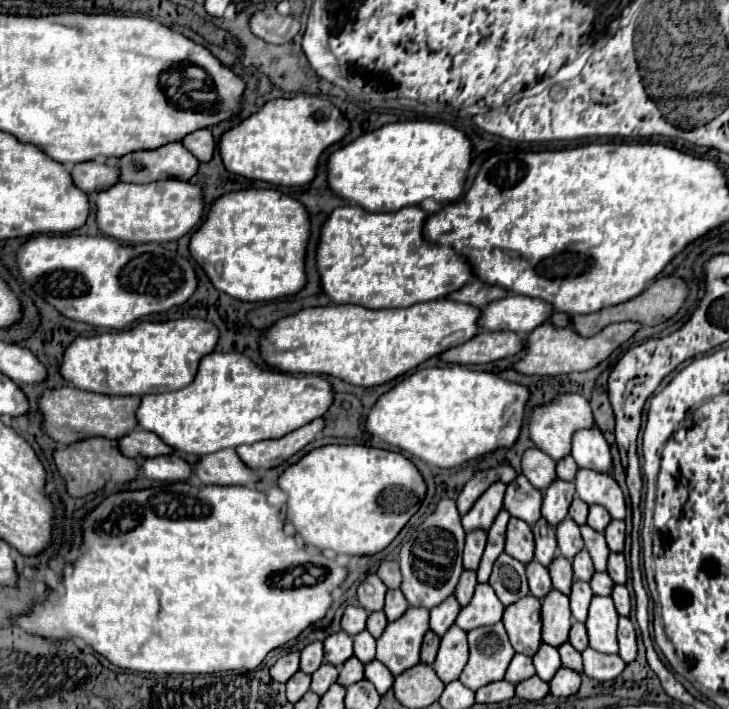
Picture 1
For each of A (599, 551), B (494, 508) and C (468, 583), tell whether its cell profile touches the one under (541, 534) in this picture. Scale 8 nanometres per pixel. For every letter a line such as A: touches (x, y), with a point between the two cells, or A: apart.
A: apart
B: apart
C: apart

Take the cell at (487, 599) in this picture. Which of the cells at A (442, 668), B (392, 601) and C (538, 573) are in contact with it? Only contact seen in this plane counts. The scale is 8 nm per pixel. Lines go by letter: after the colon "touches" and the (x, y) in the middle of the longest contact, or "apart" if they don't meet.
A: touches (460, 627)
B: apart
C: apart

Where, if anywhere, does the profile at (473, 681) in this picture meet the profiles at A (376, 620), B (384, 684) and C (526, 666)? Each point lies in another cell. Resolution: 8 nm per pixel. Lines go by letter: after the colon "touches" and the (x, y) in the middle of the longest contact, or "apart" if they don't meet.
A: apart
B: apart
C: touches (508, 666)

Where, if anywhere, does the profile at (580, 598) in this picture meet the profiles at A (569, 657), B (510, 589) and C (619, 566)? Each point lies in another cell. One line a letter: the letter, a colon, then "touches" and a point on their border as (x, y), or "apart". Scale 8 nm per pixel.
A: apart
B: apart
C: apart

